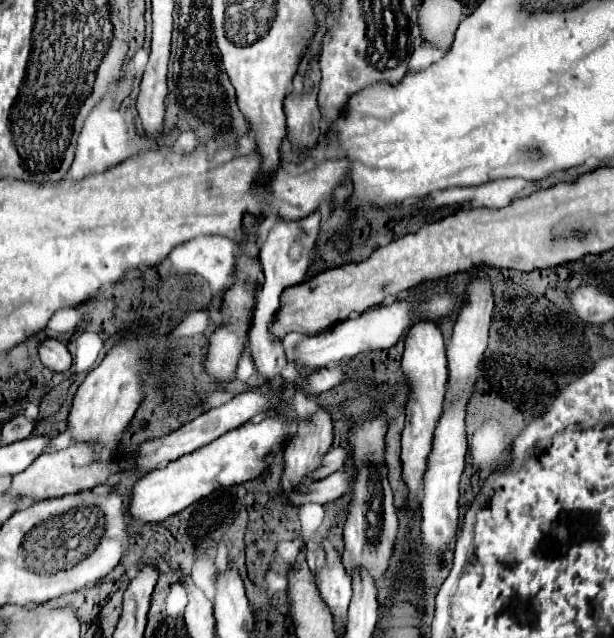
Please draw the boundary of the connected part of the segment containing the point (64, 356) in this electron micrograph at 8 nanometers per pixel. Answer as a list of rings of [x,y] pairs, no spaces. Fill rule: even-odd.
[[[46,338],[38,344],[38,356],[40,362],[56,372],[66,372],[72,366],[72,356],[66,348],[64,342],[54,340],[54,338]]]

